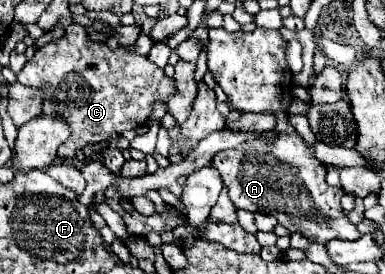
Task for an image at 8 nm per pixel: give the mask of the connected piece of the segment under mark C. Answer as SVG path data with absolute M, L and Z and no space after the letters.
M79 24L67 26L65 34L59 40L51 40L45 46L37 48L35 56L17 74L17 80L25 86L45 88L43 114L61 114L65 120L69 120L71 136L69 136L69 140L65 140L59 146L61 158L73 158L75 150L83 148L85 144L109 142L109 140L121 136L125 130L141 128L151 118L153 104L155 102L167 102L169 98L173 98L173 90L177 90L175 80L169 78L163 72L163 68L153 64L147 56L129 52L129 48L125 48L125 46L111 50L105 42L91 40L89 32Z

